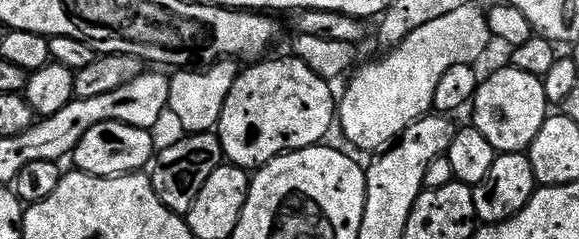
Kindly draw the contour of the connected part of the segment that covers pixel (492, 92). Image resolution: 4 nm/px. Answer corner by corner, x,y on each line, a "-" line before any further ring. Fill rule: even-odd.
513,66
502,68
479,83
472,101
473,108
472,127
480,130
484,138
488,138
498,154
525,153
536,134
540,134
540,126
544,126
548,115
548,101
541,79
532,74
524,74
524,70

